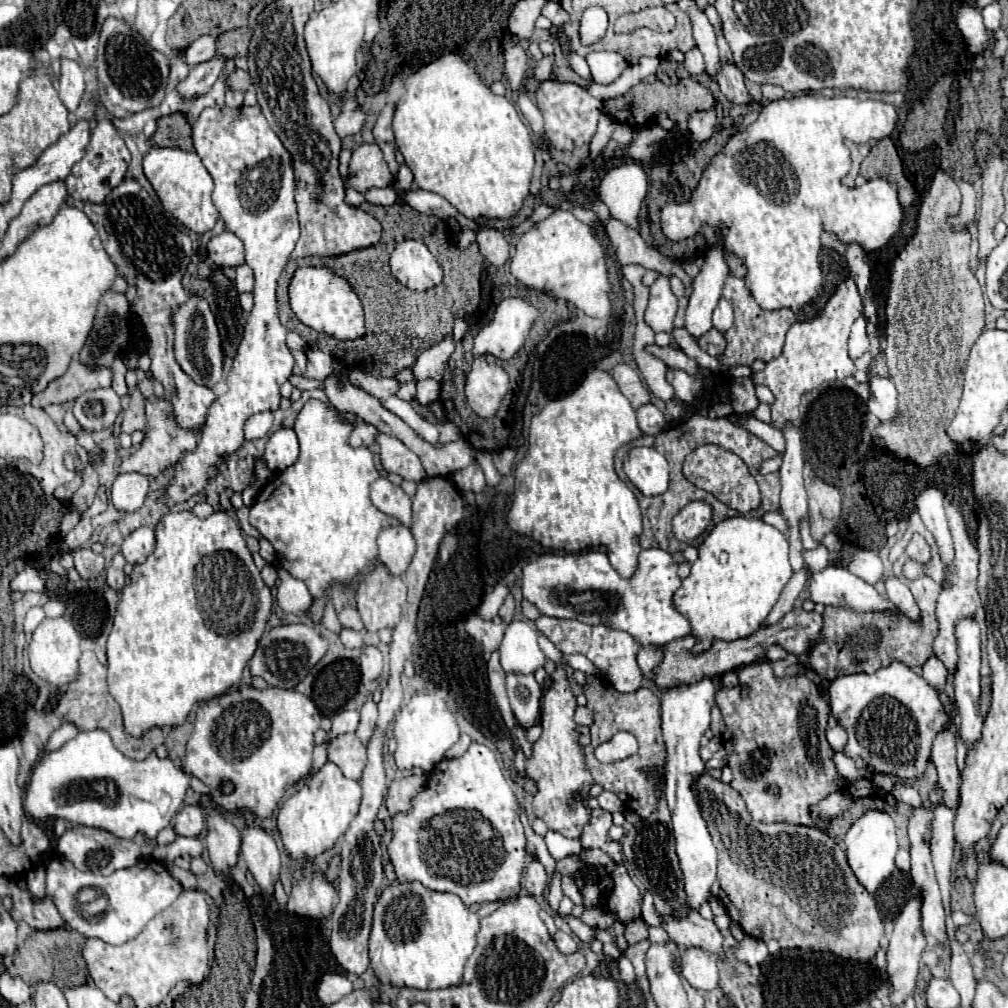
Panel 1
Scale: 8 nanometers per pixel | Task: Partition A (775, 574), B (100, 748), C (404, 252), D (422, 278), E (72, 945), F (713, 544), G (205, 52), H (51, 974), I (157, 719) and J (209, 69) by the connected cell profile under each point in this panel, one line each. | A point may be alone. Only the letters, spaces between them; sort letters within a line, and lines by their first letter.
A F
B
C D
E H
G
I
J

